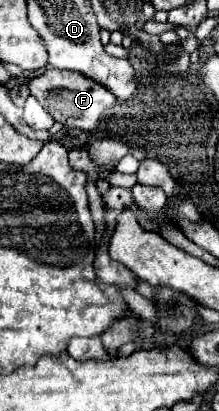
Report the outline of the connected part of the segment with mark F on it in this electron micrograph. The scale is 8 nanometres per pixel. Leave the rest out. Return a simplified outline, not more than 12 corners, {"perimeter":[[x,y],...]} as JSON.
{"perimeter":[[47,70],[31,96],[65,128],[95,134],[117,98],[71,70]]}

